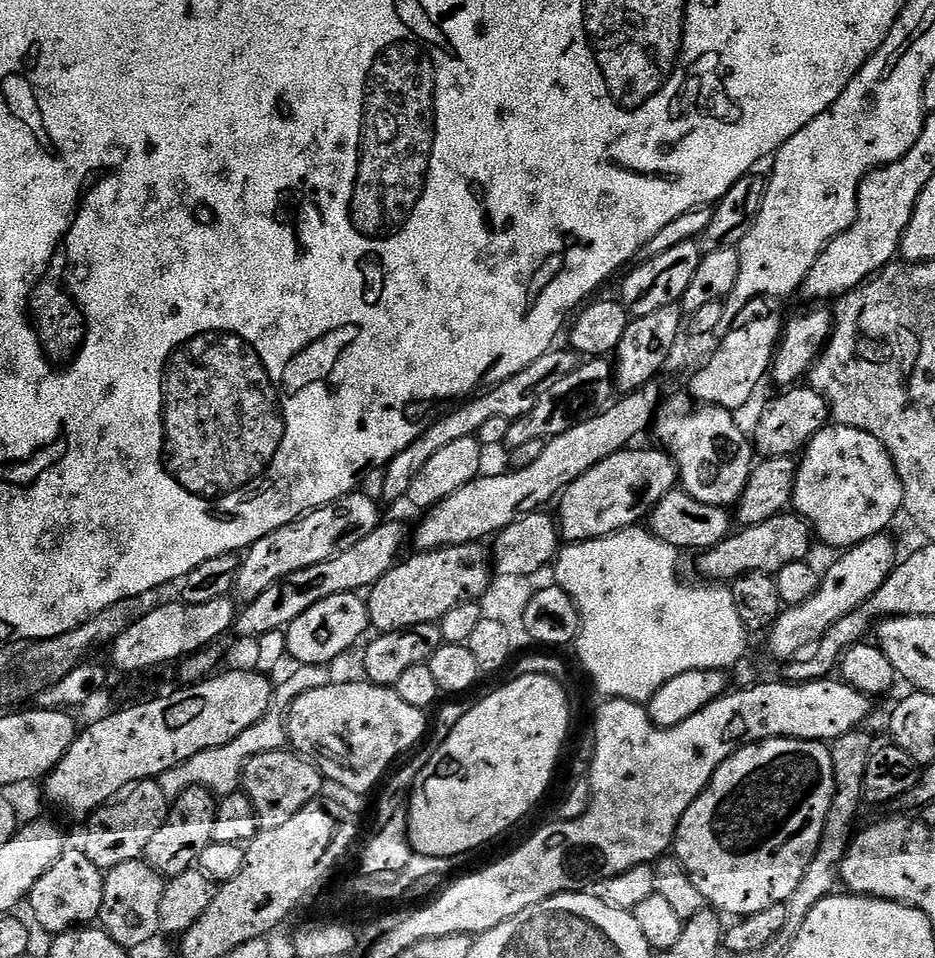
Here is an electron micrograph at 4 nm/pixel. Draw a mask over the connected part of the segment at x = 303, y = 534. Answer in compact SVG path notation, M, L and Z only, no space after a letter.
M357 490L350 493L349 496L334 501L333 504L315 508L313 512L301 516L294 523L282 526L278 530L266 534L266 538L254 542L252 547L243 553L240 561L240 569L236 575L234 585L235 595L237 597L240 595L241 601L244 602L258 598L258 594L262 594L270 586L274 586L274 582L294 574L294 570L306 570L306 566L318 566L318 562L326 562L338 555L342 550L350 550L350 546L354 546L354 542L362 542L362 538L366 538L366 534L373 532L382 522L379 506L370 497L363 496L362 492Z

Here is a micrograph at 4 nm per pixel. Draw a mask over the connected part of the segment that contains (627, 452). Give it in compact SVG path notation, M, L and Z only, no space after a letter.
M637 446L623 448L618 454L610 454L598 466L591 468L582 478L568 485L558 497L560 516L558 527L561 537L568 544L581 544L612 536L625 528L635 528L651 512L666 494L674 491L678 484L676 463L663 450L648 448L643 452Z

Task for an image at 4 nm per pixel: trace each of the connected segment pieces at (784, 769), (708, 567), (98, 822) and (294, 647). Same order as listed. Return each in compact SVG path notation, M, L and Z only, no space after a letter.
M785 738L782 740L763 740L761 744L747 744L739 748L734 755L726 758L722 766L714 774L712 781L704 787L703 794L688 807L686 814L682 814L680 825L676 828L674 841L674 854L682 862L682 866L690 874L690 882L698 886L702 898L717 913L725 917L743 918L758 914L775 904L785 903L798 890L798 882L802 882L802 874L806 874L806 866L814 858L816 848L826 826L826 814L830 814L830 806L834 798L834 762L832 761L832 749L827 743L819 740L794 740Z
M772 514L753 528L733 531L718 546L699 553L696 568L708 582L733 582L749 572L778 574L783 568L807 561L808 551L814 545L812 527L803 516Z
M159 779L141 780L133 784L115 802L109 802L87 817L88 829L84 832L82 850L94 866L102 870L122 866L122 862L130 862L143 857L150 838L166 822L170 802L166 794L162 794Z
M347 592L322 598L322 602L310 606L306 614L298 614L298 618L288 624L288 656L296 659L297 665L328 666L343 652L355 649L359 640L365 639L364 631L369 628L368 605L363 595Z

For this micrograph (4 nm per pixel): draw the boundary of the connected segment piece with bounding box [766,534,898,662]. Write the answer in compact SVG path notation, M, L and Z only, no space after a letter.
M888 534L871 536L837 556L840 557L822 572L815 594L798 606L785 607L767 633L768 648L774 659L781 662L797 659L804 652L803 648L811 649L839 619L858 611L874 596L898 564L897 541L888 537Z

